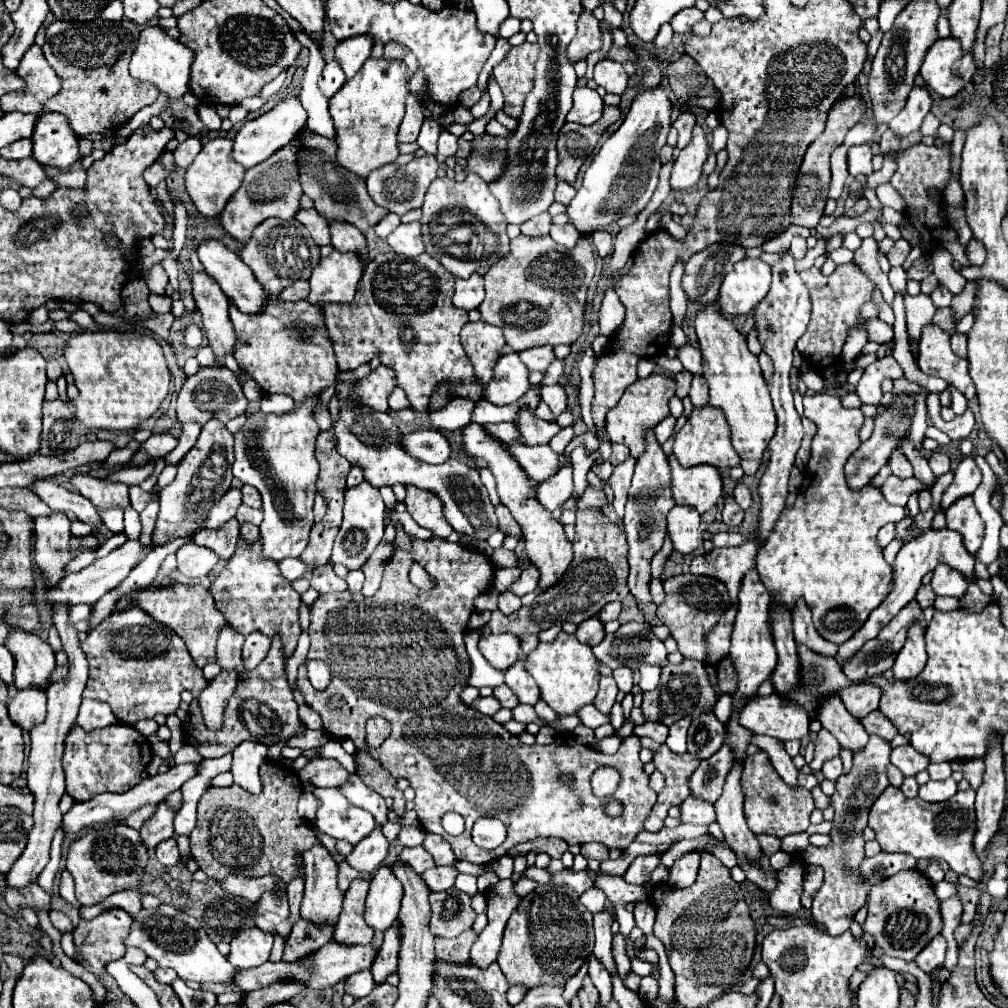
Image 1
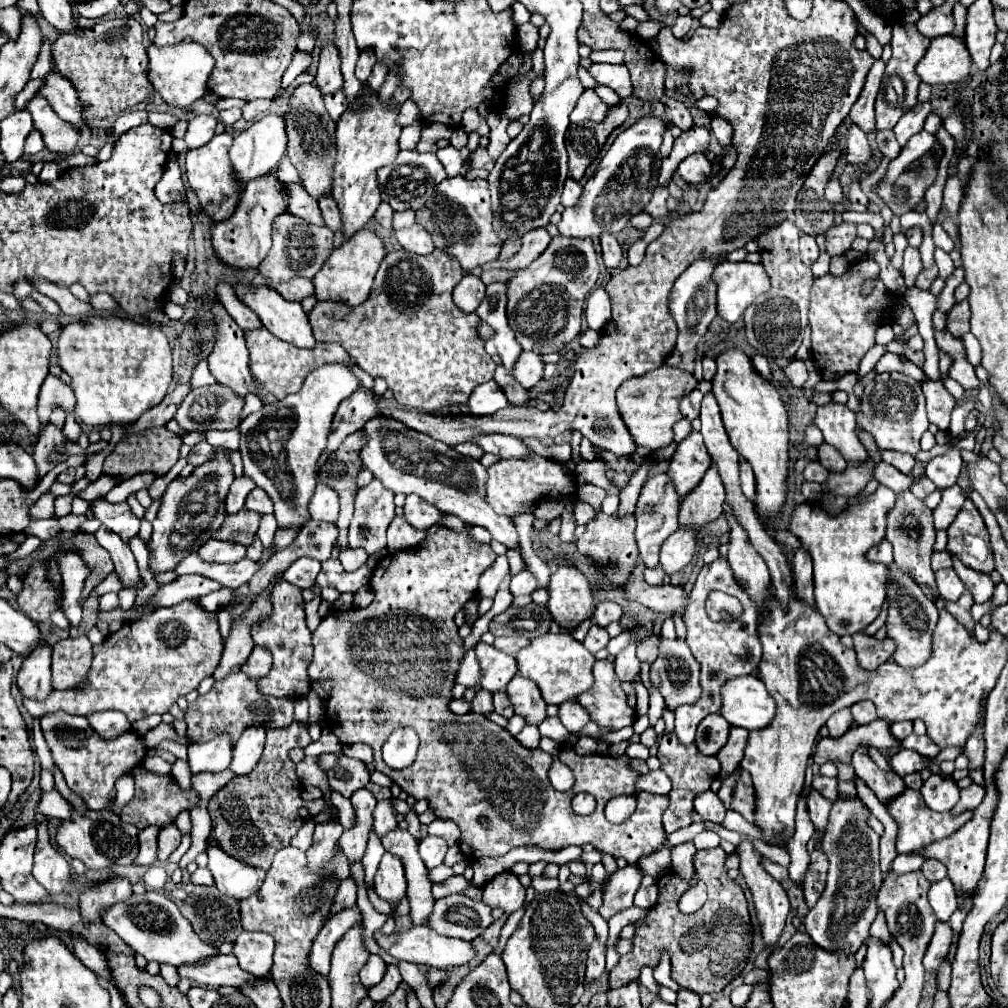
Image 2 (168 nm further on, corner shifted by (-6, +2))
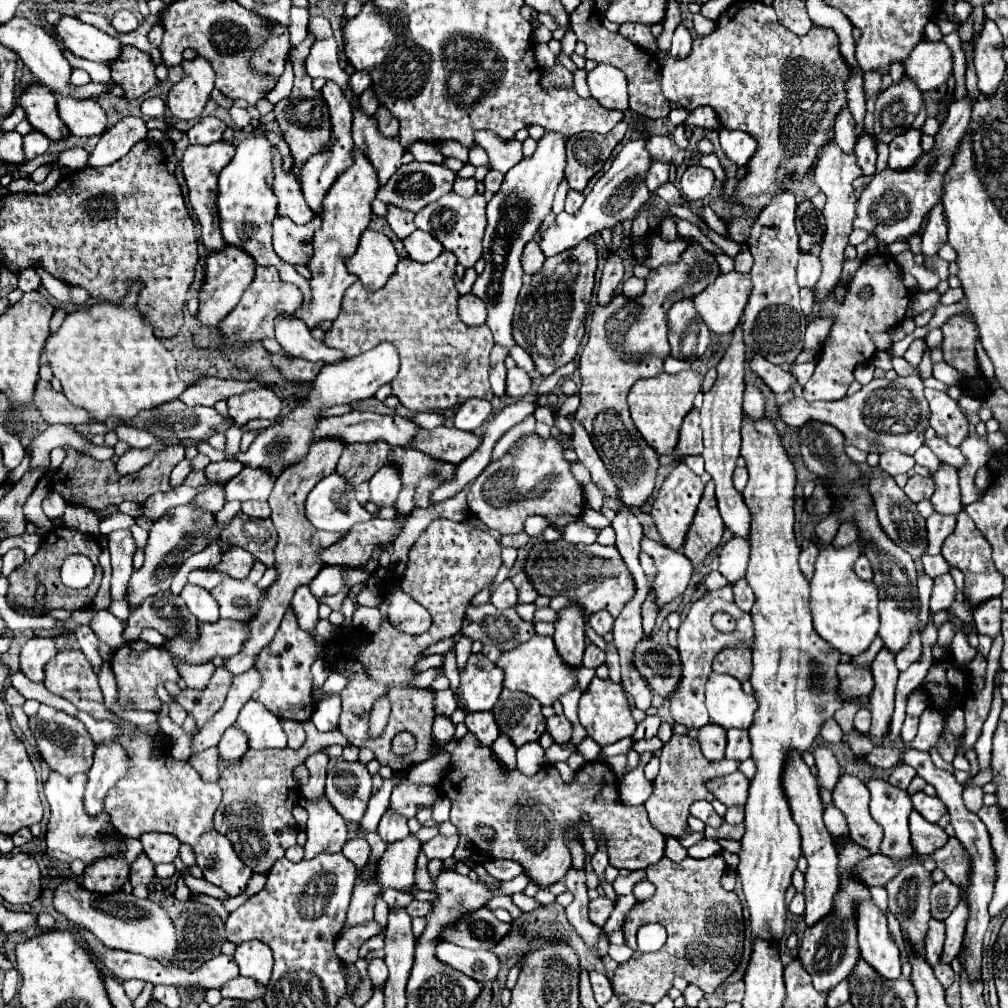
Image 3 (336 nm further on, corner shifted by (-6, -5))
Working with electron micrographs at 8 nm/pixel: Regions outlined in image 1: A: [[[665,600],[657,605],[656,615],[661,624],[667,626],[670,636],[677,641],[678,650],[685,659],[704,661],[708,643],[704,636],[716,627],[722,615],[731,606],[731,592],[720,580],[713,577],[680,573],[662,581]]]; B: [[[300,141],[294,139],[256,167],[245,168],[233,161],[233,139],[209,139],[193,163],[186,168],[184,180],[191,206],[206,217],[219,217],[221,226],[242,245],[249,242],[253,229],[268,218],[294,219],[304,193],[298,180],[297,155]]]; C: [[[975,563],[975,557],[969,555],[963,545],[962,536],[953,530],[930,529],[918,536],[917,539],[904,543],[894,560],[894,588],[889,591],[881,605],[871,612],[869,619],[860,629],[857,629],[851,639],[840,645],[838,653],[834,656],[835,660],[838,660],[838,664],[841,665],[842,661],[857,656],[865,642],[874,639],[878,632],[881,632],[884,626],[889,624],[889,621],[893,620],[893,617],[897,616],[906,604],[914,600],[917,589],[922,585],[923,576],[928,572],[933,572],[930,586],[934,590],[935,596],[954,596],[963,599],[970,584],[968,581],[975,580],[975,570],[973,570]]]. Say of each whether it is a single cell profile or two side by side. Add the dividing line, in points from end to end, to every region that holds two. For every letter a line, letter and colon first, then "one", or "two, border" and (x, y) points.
A: one
B: two, border (245, 171), (240, 185), (227, 200), (217, 216)
C: two, border (933, 571), (939, 563), (944, 562), (956, 569), (968, 580)

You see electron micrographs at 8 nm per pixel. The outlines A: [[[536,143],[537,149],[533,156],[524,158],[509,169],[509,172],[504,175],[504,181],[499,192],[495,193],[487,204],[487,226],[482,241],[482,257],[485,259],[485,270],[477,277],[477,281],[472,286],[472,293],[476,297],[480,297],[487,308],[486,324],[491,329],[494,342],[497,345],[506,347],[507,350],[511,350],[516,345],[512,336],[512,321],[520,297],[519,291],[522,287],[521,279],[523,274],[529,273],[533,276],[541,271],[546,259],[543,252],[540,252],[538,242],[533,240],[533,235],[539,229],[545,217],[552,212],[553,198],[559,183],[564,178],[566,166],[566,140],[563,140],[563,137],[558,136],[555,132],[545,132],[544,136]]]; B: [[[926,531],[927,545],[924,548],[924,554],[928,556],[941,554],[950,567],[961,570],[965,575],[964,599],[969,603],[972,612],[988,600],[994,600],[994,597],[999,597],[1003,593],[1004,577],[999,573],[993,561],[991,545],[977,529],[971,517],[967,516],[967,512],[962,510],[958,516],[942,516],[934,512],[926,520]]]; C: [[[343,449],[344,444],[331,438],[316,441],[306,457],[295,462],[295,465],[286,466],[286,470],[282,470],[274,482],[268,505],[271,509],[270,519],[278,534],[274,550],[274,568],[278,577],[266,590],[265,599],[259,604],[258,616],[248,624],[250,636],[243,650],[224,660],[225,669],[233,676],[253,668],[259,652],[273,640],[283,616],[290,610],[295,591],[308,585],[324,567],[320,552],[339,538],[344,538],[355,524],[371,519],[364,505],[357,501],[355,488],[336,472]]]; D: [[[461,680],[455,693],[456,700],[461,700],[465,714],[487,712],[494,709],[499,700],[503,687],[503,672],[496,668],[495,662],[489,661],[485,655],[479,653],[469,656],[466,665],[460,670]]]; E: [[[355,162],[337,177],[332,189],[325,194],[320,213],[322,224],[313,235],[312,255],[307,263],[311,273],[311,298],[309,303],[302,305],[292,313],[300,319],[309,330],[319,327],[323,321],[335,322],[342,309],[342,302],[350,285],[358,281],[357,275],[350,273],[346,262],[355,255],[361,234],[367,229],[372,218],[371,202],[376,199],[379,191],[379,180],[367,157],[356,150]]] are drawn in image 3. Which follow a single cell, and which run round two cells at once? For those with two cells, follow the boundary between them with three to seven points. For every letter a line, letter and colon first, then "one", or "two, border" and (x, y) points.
A: two, border (532, 240), (523, 247), (519, 257), (524, 272)
B: two, border (957, 516), (954, 528), (941, 545), (940, 553)
C: two, border (335, 472), (327, 474), (306, 495), (305, 516), (317, 529), (348, 530)
D: one
E: one

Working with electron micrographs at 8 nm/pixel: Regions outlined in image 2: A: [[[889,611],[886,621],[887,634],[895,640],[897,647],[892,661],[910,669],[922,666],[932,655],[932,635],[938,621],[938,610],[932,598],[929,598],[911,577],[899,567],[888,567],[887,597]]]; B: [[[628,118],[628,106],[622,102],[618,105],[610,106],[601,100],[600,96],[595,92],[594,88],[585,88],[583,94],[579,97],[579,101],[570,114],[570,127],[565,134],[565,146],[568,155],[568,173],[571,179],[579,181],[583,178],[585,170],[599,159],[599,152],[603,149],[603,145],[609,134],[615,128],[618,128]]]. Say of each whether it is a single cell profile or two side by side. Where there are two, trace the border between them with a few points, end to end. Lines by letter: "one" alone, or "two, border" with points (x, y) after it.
A: one
B: two, border (610, 107), (601, 121), (571, 124)

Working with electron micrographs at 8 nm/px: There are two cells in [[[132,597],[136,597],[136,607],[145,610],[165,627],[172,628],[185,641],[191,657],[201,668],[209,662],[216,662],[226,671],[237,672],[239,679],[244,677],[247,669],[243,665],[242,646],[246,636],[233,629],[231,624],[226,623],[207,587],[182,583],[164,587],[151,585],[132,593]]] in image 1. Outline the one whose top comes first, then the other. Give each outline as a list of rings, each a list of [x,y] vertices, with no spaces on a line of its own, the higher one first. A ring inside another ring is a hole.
[[[182,583],[164,587],[151,585],[132,593],[132,597],[136,597],[136,607],[145,610],[165,627],[172,628],[185,641],[186,648],[197,665],[204,668],[209,662],[216,662],[219,631],[225,626],[226,621],[222,612],[216,608],[214,598],[207,587]]]
[[[229,623],[219,631],[216,644],[216,663],[226,671],[237,672],[239,679],[242,679],[247,672],[243,665],[242,646],[245,635],[233,629]]]

